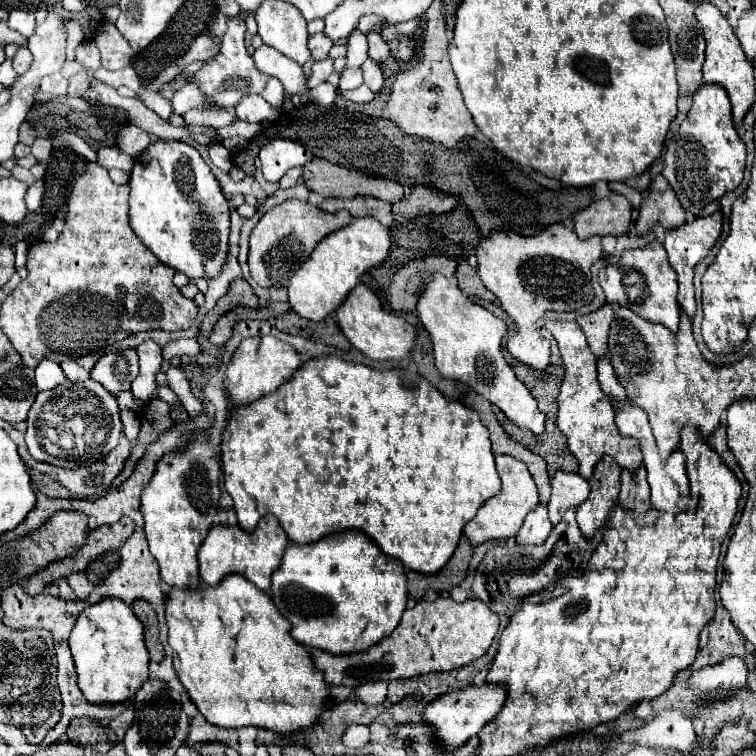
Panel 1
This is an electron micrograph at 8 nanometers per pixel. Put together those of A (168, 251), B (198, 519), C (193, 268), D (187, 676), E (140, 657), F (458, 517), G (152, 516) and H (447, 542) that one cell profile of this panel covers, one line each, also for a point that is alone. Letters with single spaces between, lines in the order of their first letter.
A C
B G
D
E
F H

